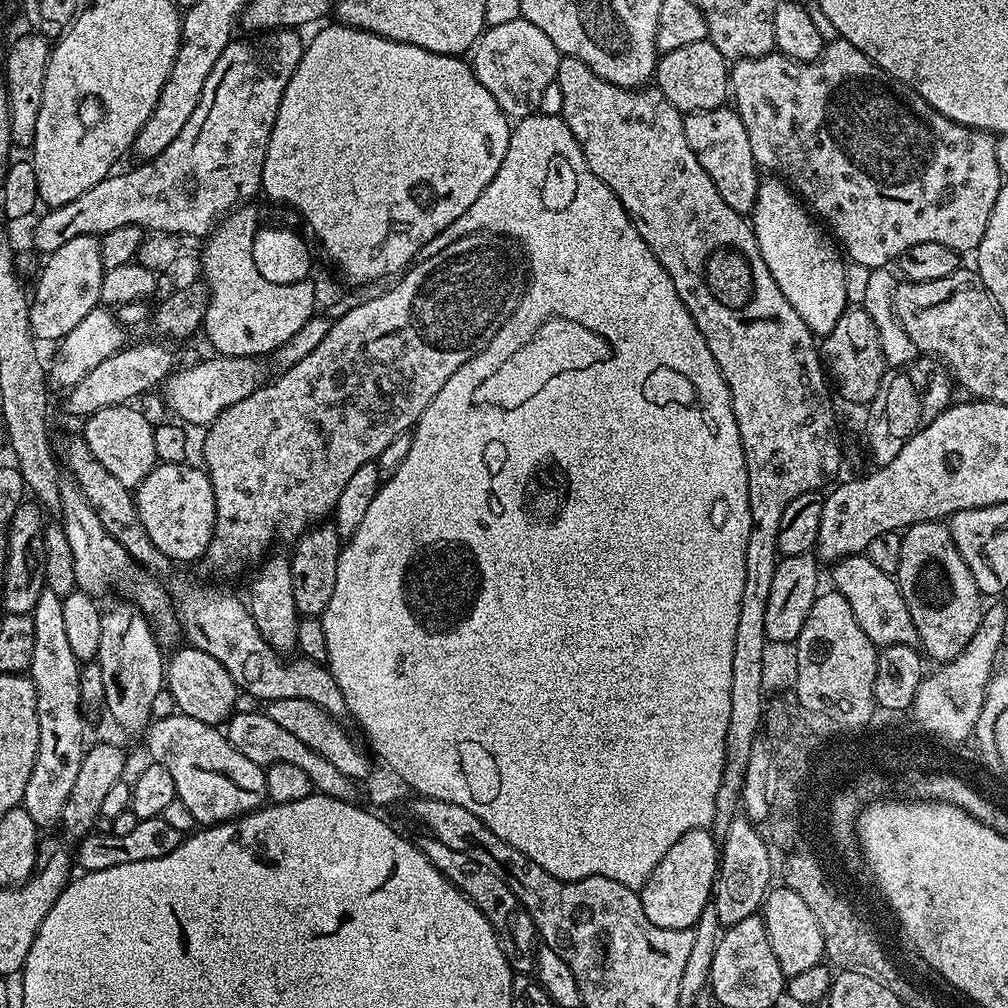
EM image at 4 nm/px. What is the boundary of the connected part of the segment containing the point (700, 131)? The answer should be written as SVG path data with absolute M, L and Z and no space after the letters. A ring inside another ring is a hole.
M735 107L687 113L684 116L684 129L686 142L690 150L694 150L694 158L698 158L702 170L710 174L710 182L714 182L714 190L722 194L726 206L741 214L751 213L758 198L762 172L754 158L754 150L750 150L750 134L746 134L746 126L742 126L742 118Z

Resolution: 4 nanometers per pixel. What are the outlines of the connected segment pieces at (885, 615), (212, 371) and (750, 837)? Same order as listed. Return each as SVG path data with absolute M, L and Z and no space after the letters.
M866 554L847 556L846 559L837 561L831 568L833 589L842 593L850 602L854 618L872 644L881 648L898 644L914 646L919 643L917 628L910 616L909 607L906 606L901 588L891 573L878 569Z
M212 354L209 360L200 360L189 368L173 371L162 385L164 400L172 407L173 417L179 418L185 425L201 424L207 426L222 414L234 402L242 402L254 390L265 383L263 359L255 356L222 356Z
M738 814L731 820L727 833L722 837L712 904L724 928L755 915L763 907L764 898L772 884L770 852L755 828L755 823L747 815Z

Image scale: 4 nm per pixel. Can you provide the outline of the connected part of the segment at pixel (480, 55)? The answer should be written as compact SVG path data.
M517 18L485 27L484 35L474 45L470 63L476 71L478 82L482 82L482 86L494 94L494 102L502 106L509 118L528 118L539 109L546 86L556 80L560 57L554 42L550 42L550 38L546 38L538 26Z

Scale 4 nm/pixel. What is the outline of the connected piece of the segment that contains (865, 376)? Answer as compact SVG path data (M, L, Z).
M849 305L830 334L821 339L818 347L825 373L835 389L836 386L839 389L836 389L837 395L840 394L852 404L870 404L880 389L881 379L888 370L888 363L869 312L861 305Z

